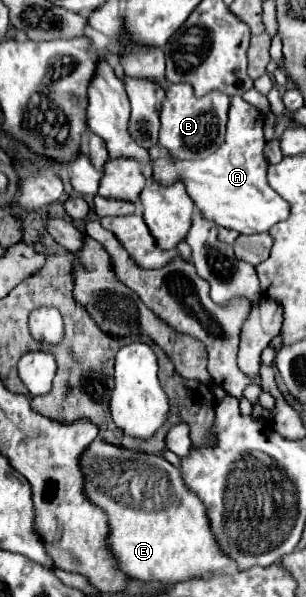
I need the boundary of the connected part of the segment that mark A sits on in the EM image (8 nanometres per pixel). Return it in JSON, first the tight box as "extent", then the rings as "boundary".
{"extent":[154,95,290,235],"boundary":[[[236,95],[232,97],[226,141],[222,143],[222,147],[218,147],[210,157],[198,161],[178,161],[162,157],[154,163],[154,179],[162,185],[170,185],[182,179],[196,209],[220,227],[228,227],[246,235],[264,233],[290,215],[290,205],[266,181],[268,163],[262,153],[266,145],[262,127],[264,115],[254,105]]]}

